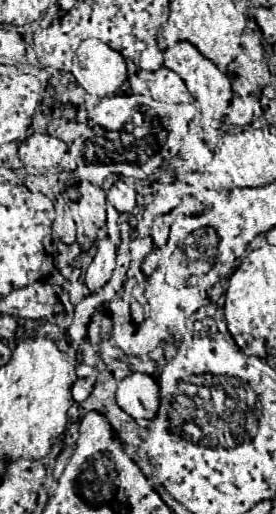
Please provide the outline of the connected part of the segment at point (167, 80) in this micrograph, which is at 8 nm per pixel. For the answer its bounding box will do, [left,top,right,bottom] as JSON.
[129,66,191,104]

